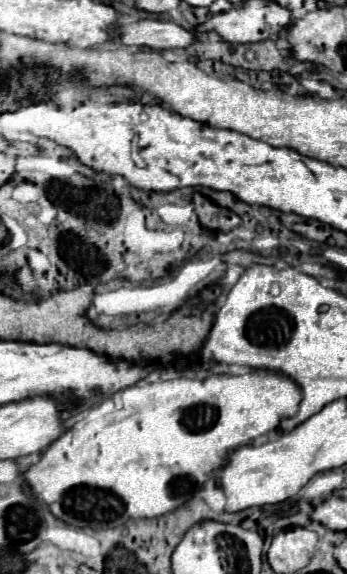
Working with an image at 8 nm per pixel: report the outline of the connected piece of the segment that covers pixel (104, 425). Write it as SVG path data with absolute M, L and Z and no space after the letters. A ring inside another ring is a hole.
M262 370L244 376L208 376L206 380L174 378L158 384L140 380L82 412L50 442L40 460L22 472L22 478L58 520L76 528L116 528L128 516L134 520L156 518L182 506L194 494L194 482L204 484L214 478L234 448L276 430L282 418L296 414L298 404L300 388L288 376Z

